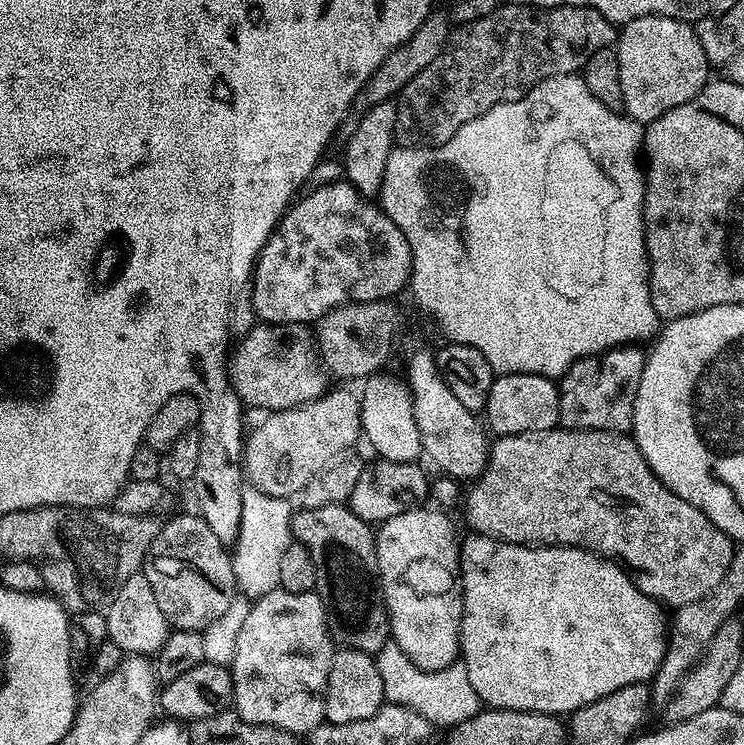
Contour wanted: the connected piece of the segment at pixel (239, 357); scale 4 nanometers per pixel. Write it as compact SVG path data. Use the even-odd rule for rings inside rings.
M257 322L239 337L240 345L233 347L226 364L228 382L245 405L256 408L260 404L260 379L268 364L269 413L297 408L323 396L329 387L325 365L318 355L314 332L302 324L266 324Z

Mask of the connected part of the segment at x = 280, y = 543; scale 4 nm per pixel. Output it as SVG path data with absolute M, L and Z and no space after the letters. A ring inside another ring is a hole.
M248 486L245 491L241 491L240 497L240 517L239 532L235 538L232 548L232 569L235 574L235 587L240 589L248 596L247 599L260 599L273 589L279 587L280 579L278 578L279 559L282 553L292 542L291 535L291 513L292 508L289 507L289 501L283 497L262 494L256 488Z

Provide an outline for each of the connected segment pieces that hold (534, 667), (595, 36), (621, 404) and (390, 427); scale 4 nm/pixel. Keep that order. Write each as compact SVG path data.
M468 534L468 537L466 537L466 538L465 538L465 540L464 540L464 537L463 537L463 540L462 540L462 543L461 543L461 544L460 544L460 579L459 579L459 581L458 581L458 583L459 583L459 585L460 585L460 590L461 590L461 593L462 593L462 607L461 607L461 610L460 610L460 656L461 656L461 657L462 657L462 663L463 663L463 666L464 666L464 668L465 668L465 670L466 670L466 674L468 674L468 675L469 675L469 680L470 680L470 686L471 686L471 687L472 687L472 688L473 688L473 690L474 690L474 693L476 693L476 695L477 695L477 696L478 696L478 698L479 698L479 699L480 699L480 702L481 702L481 705L484 705L484 706L487 706L487 707L490 707L490 708L509 708L509 709L510 709L510 710L526 710L526 711L527 711L527 712L550 712L550 713L553 713L553 714L571 714L571 713L573 713L573 712L575 712L575 711L576 711L576 709L578 709L578 708L581 708L581 706L582 706L582 705L584 705L584 704L589 704L589 703L590 703L590 702L594 702L594 701L595 701L595 700L597 700L597 699L598 699L598 698L602 698L602 697L603 697L603 696L605 696L605 695L606 695L606 694L610 694L610 693L611 693L611 692L613 692L613 691L614 691L614 690L618 690L618 689L619 689L619 688L621 688L621 687L622 687L622 686L626 686L626 685L627 685L627 684L642 684L642 683L645 683L645 682L648 682L648 681L651 681L651 679L652 679L652 677L653 677L653 676L655 676L655 674L656 674L656 670L657 670L657 668L658 668L658 666L659 666L659 665L660 665L660 662L661 662L661 660L662 660L662 658L663 658L663 657L664 657L664 645L665 645L665 643L666 643L666 616L665 616L665 620L664 620L664 616L663 616L663 614L662 614L662 613L660 613L660 611L662 611L662 608L661 608L661 605L660 605L660 604L659 604L659 603L657 603L657 601L654 601L654 600L652 600L652 599L650 599L650 598L649 598L649 596L647 596L647 595L646 595L646 594L642 594L642 593L641 593L641 592L639 592L639 591L638 591L638 590L637 590L637 588L636 588L636 583L634 583L634 582L633 582L633 581L632 581L632 578L631 578L631 575L629 575L629 573L628 573L628 572L627 572L627 571L625 571L625 569L624 569L624 568L623 568L623 567L621 567L621 565L620 565L620 564L619 564L619 563L616 563L616 562L613 562L613 561L611 561L611 560L609 560L609 559L607 559L607 558L605 558L605 557L603 557L603 556L597 556L597 555L596 555L596 553L595 553L595 552L588 552L588 551L586 551L586 550L585 550L585 548L565 548L565 547L563 547L563 546L533 546L533 545L530 545L530 544L511 544L511 543L510 543L510 542L506 542L506 541L505 541L505 540L496 540L496 539L495 539L495 538L494 538L494 537L492 537L492 536L481 536L481 535L479 535L479 534Z
M501 3L493 12L478 18L469 24L461 24L451 33L450 39L445 44L443 50L426 66L414 79L411 80L401 90L399 96L395 97L396 105L396 138L395 143L400 146L410 148L437 148L439 144L446 143L453 134L459 130L466 122L470 122L475 116L481 116L486 110L490 110L496 104L505 104L511 100L520 100L534 86L538 86L544 80L549 80L552 76L571 76L579 73L583 69L584 63L588 61L600 48L613 47L614 41L618 35L617 29L610 23L604 15L593 8L533 8L531 3L524 4L504 4Z
M617 346L600 352L597 356L584 356L572 363L564 375L559 377L560 389L560 424L565 428L589 428L599 432L632 431L634 418L634 402L638 394L638 382L642 382L642 370L646 359L645 349L640 346Z
M372 373L363 381L364 386L358 396L361 433L377 457L396 464L415 463L423 448L417 423L414 422L412 394L405 379L386 373Z

